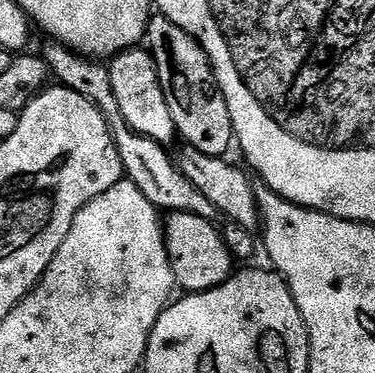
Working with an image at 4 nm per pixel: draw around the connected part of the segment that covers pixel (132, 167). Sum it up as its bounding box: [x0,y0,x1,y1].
[42,43,217,222]

